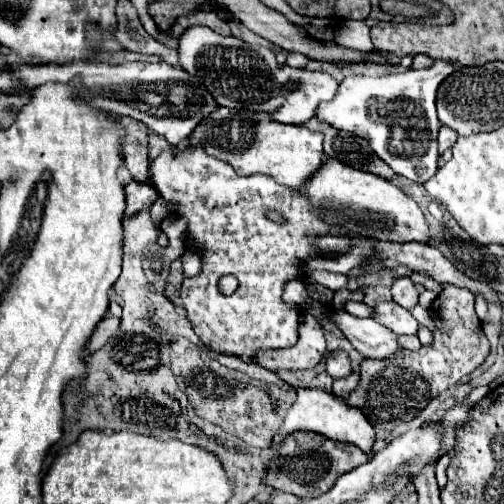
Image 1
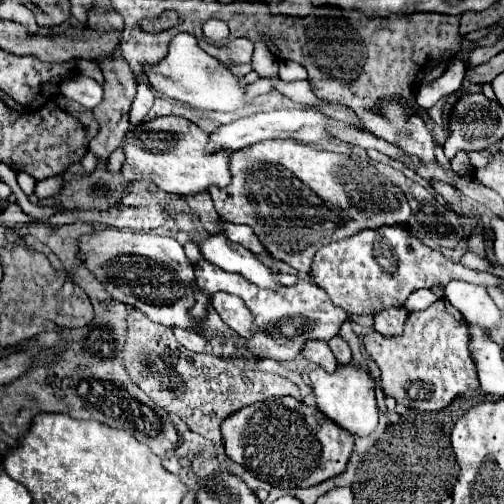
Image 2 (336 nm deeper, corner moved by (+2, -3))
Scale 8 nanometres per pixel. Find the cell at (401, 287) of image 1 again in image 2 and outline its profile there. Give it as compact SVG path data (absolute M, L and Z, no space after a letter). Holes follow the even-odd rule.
M402 223L386 225L378 229L360 231L348 239L330 243L316 251L312 269L312 281L328 293L336 307L342 307L346 313L374 315L386 307L402 307L410 293L422 287L444 287L452 279L464 279L472 283L500 285L502 279L490 273L480 273L446 259L440 251L426 247L420 239L410 235L408 227Z

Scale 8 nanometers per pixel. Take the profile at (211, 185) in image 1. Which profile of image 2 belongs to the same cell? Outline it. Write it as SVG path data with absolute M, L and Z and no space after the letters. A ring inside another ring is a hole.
M216 293L216 297L212 297L212 305L230 329L234 329L242 337L252 337L256 327L252 323L248 307L242 305L238 297L232 297L228 293Z

